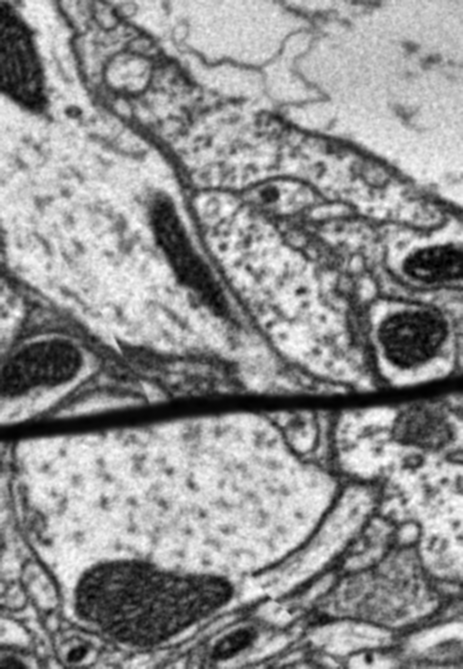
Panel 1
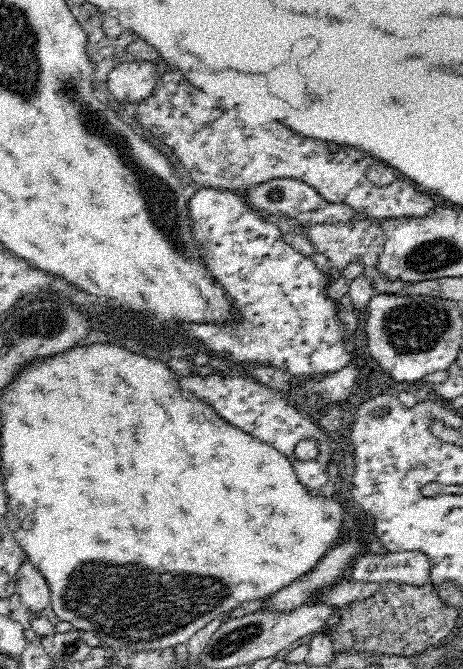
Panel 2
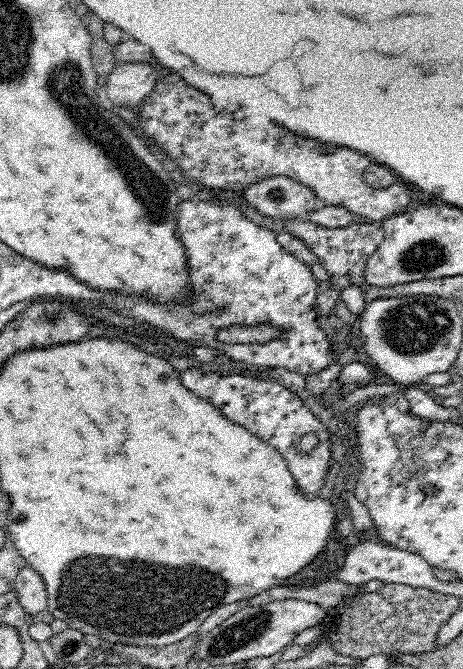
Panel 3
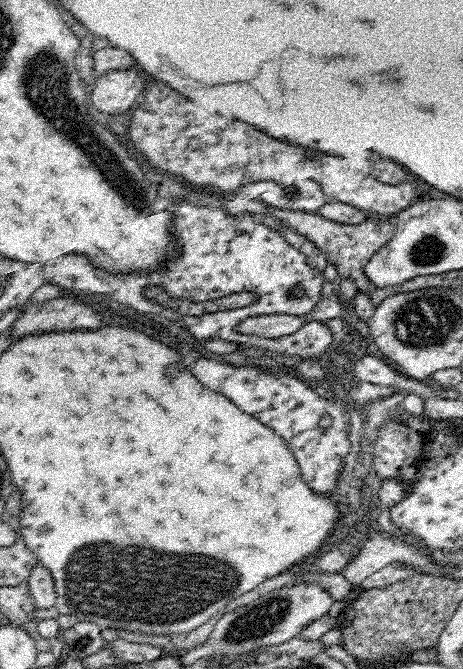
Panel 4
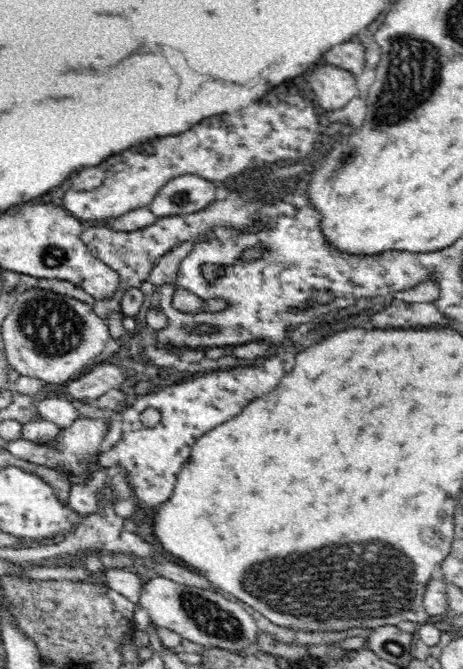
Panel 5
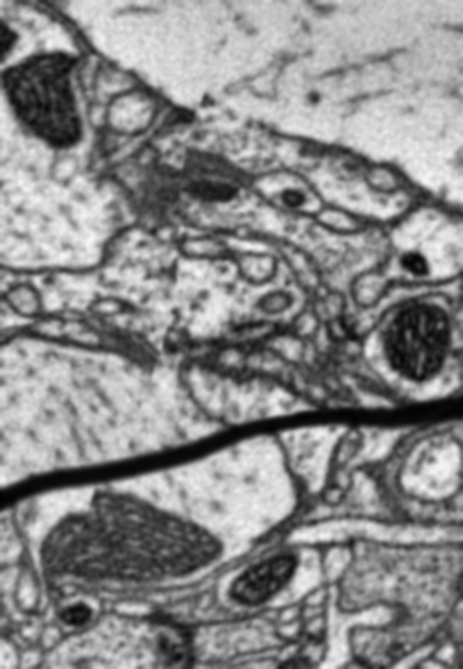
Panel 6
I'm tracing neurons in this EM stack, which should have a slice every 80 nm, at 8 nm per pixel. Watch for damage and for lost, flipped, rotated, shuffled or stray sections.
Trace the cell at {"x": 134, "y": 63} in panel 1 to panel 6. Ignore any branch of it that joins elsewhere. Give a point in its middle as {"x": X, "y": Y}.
{"x": 131, "y": 114}

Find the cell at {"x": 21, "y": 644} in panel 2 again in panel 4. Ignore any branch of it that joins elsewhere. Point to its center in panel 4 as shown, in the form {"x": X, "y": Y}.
{"x": 16, "y": 651}

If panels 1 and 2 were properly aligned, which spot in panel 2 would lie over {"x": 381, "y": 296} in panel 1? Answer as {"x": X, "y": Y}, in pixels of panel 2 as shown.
{"x": 385, "y": 288}

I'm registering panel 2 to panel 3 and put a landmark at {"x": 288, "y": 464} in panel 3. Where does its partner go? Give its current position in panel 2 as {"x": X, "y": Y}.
{"x": 288, "y": 464}

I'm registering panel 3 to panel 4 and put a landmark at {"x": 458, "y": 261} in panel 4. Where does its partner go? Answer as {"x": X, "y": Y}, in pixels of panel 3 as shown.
{"x": 446, "y": 267}

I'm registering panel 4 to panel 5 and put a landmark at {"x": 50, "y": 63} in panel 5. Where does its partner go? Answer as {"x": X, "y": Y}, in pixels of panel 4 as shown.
{"x": 400, "y": 69}

